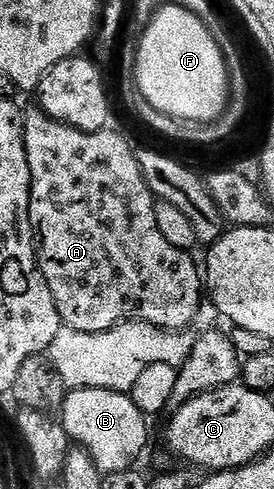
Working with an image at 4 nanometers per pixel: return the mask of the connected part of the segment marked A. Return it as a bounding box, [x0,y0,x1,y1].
[24,106,202,334]

